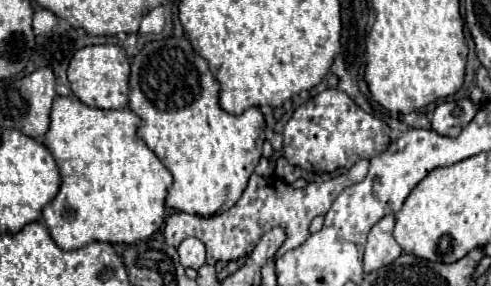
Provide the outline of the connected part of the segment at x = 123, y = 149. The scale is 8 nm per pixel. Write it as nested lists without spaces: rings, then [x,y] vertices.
[[[75,95],[57,97],[51,109],[51,123],[45,133],[45,147],[53,153],[59,171],[61,171],[61,187],[55,199],[43,209],[43,223],[47,225],[53,241],[69,251],[81,249],[93,241],[103,243],[125,243],[131,245],[135,241],[151,237],[165,219],[165,197],[173,183],[169,169],[157,159],[157,155],[145,145],[145,141],[137,135],[141,119],[129,109],[95,109],[81,103]]]

